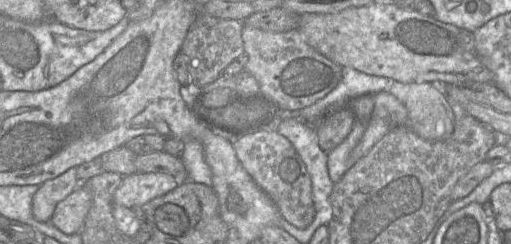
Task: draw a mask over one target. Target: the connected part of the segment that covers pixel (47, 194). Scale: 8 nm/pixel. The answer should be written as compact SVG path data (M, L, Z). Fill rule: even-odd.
M72 167L39 186L32 200L32 213L36 220L40 222L51 220L56 205L80 185L76 172L77 168Z

